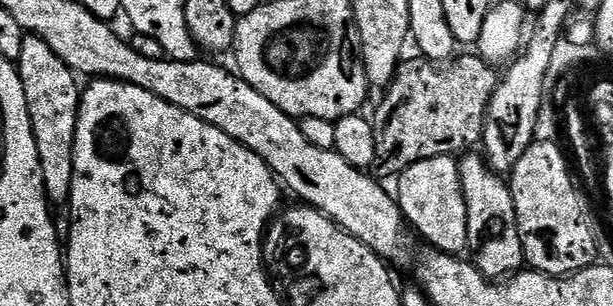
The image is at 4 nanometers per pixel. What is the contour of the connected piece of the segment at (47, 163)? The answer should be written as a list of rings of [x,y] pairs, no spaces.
[[[26,35],[23,39],[23,51],[16,61],[17,73],[21,77],[23,83],[23,95],[27,95],[27,115],[31,119],[31,131],[35,135],[35,147],[39,151],[39,167],[43,171],[43,187],[45,188],[45,195],[49,198],[54,206],[61,207],[68,202],[71,195],[71,187],[73,186],[73,176],[75,175],[75,131],[77,130],[77,120],[79,119],[79,111],[81,110],[81,95],[83,92],[82,86],[77,86],[79,82],[78,74],[67,67],[67,63],[63,63],[63,59],[59,59],[59,55],[55,55],[55,51],[51,51],[51,47],[47,47],[47,43],[43,43],[43,39],[32,35]]]

